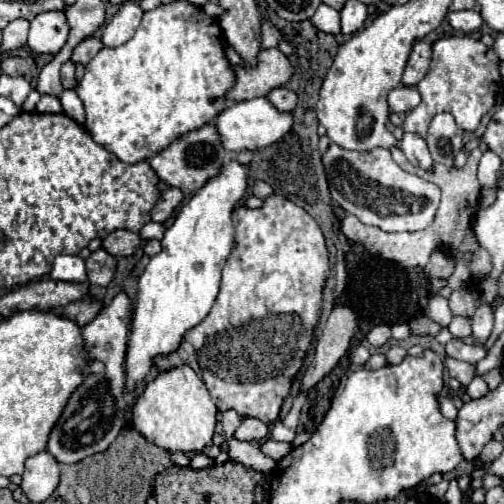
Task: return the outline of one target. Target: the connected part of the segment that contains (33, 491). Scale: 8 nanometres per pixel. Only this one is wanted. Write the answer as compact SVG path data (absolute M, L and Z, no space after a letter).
M39 452L25 462L21 488L31 502L47 500L59 484L59 464L49 452Z

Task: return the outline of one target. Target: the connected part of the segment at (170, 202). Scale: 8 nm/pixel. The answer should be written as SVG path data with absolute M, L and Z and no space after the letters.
M179 188L165 190L161 194L157 206L153 208L153 214L151 214L153 222L167 222L167 220L171 220L173 212L181 206L181 202L183 202L183 192Z

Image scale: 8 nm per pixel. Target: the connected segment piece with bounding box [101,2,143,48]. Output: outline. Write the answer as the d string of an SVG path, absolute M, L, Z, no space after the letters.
M125 2L121 4L119 12L113 16L113 20L105 26L103 30L103 44L105 46L121 46L125 44L137 30L139 22L141 22L143 10L137 2Z

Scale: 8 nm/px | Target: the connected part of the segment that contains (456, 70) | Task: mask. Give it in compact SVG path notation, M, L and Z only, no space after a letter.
M451 36L451 38L437 40L433 44L431 68L425 74L425 78L417 84L417 88L421 92L421 104L405 116L403 130L425 138L433 116L449 110L455 116L457 126L461 130L475 132L481 118L495 104L495 94L501 86L499 64L501 64L501 60L497 58L495 50L471 36Z

